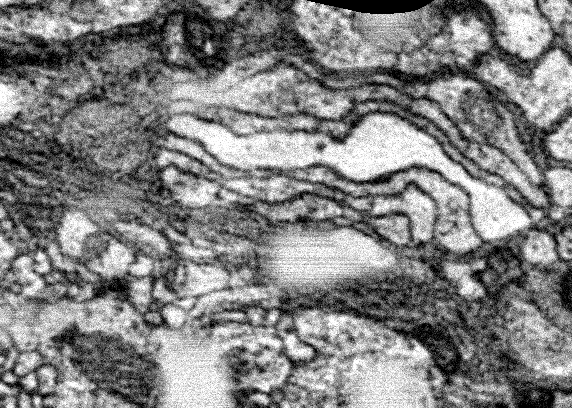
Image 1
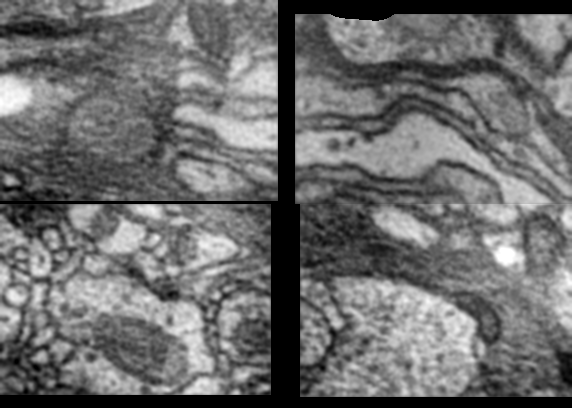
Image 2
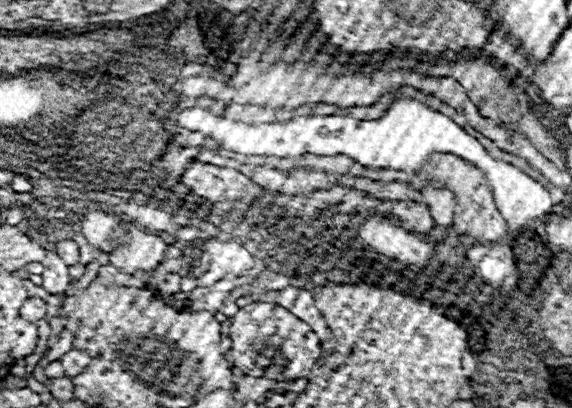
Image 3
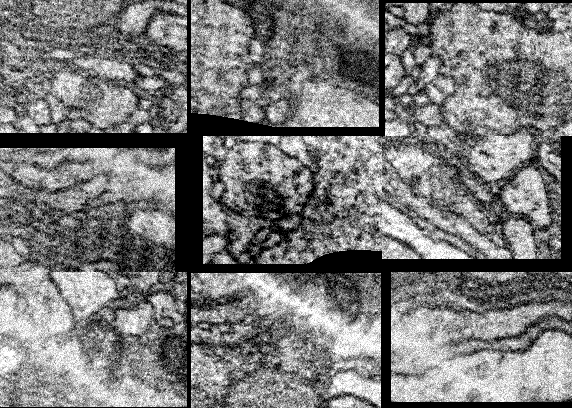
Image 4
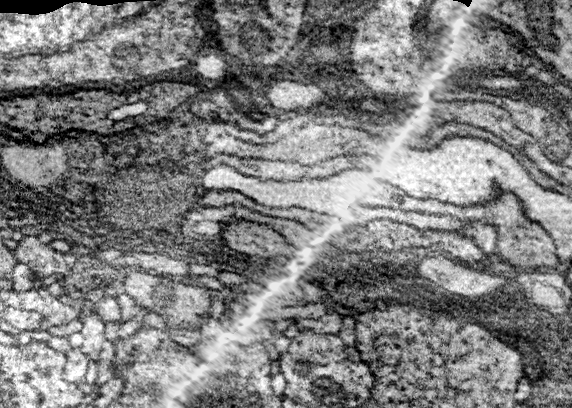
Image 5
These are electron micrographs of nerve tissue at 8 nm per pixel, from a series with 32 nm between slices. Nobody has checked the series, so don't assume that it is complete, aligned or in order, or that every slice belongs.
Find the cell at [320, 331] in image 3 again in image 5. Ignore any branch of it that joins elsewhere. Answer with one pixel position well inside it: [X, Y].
[349, 331]

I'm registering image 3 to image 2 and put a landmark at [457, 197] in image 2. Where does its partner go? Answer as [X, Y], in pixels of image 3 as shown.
[448, 184]

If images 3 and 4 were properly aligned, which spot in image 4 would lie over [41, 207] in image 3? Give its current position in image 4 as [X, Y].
[8, 68]

